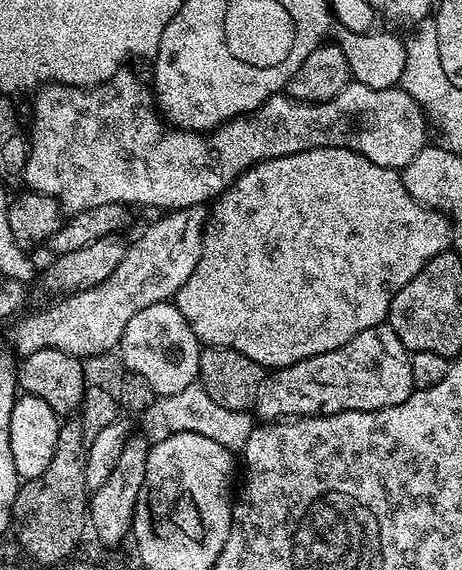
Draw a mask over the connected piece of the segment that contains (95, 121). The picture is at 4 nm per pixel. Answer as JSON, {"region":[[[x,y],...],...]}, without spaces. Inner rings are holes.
{"region":[[[130,69],[119,71],[107,83],[93,88],[89,93],[77,87],[47,85],[33,99],[34,124],[28,127],[30,155],[21,178],[26,181],[25,186],[29,190],[57,199],[58,206],[71,216],[98,205],[113,203],[139,203],[142,207],[162,207],[166,211],[201,207],[217,200],[249,167],[276,157],[288,157],[292,153],[304,153],[321,147],[343,147],[368,157],[368,161],[376,165],[401,169],[428,145],[428,116],[401,86],[368,89],[368,85],[351,81],[335,99],[323,103],[303,103],[301,99],[292,99],[289,94],[279,93],[268,97],[268,101],[260,104],[255,111],[248,112],[245,117],[231,119],[221,127],[215,127],[212,133],[171,129],[167,126],[156,106],[153,90],[149,86],[142,87],[141,81]]]}

